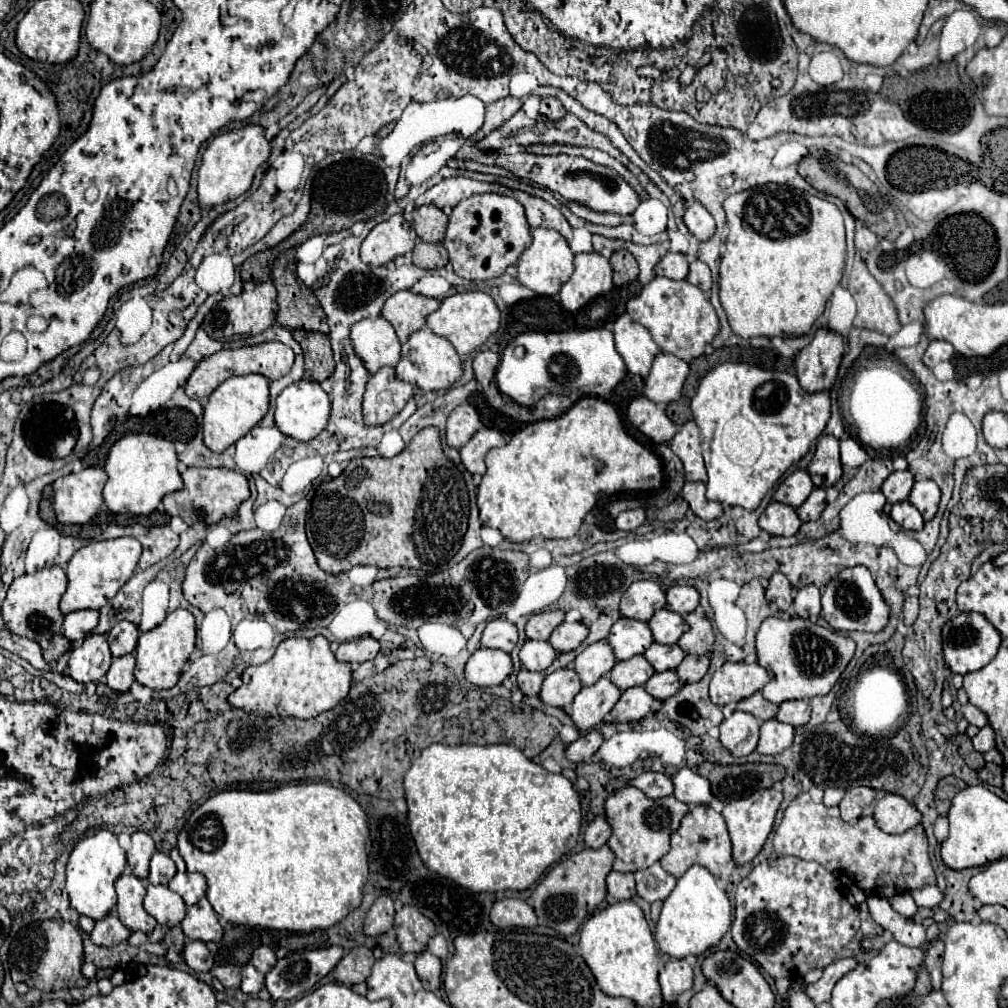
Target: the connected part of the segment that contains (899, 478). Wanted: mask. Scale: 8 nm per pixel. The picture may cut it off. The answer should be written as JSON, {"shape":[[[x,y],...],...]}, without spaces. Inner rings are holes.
{"shape":[[[894,471],[882,485],[882,493],[886,495],[888,503],[906,501],[914,485],[914,475],[910,471]]]}

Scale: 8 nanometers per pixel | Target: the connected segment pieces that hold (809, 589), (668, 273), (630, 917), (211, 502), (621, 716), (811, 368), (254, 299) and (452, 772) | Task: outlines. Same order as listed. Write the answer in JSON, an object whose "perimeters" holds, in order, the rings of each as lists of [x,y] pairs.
{"perimeters":[[[[806,585],[806,587],[798,589],[798,593],[794,597],[794,609],[796,609],[798,617],[816,619],[822,611],[822,607],[820,607],[820,589],[816,585]]],[[[666,253],[654,267],[656,275],[668,279],[684,279],[688,275],[688,261],[684,253]]],[[[620,901],[616,905],[608,905],[604,909],[600,909],[598,913],[594,913],[580,931],[580,955],[584,957],[586,965],[592,969],[600,989],[610,995],[610,997],[628,997],[632,1001],[638,1003],[638,1007],[650,1005],[652,997],[660,993],[660,985],[658,985],[658,951],[656,951],[656,943],[650,931],[650,925],[642,913],[642,909],[634,903],[634,901]]],[[[188,467],[182,473],[184,479],[184,489],[168,493],[162,503],[168,515],[178,515],[182,517],[188,525],[194,523],[206,523],[212,525],[216,521],[220,521],[224,515],[232,515],[238,505],[250,497],[250,489],[248,489],[248,479],[232,469],[226,467]]],[[[630,687],[622,693],[620,701],[614,705],[618,723],[634,723],[650,713],[654,697],[644,687]]],[[[820,327],[810,345],[806,345],[796,357],[796,375],[808,393],[830,389],[836,375],[840,361],[846,353],[846,341],[842,335]]],[[[264,281],[264,283],[256,283],[256,287],[252,291],[242,291],[240,295],[232,295],[232,297],[226,297],[226,299],[218,301],[208,311],[202,325],[212,339],[226,341],[232,335],[250,335],[250,333],[266,331],[274,323],[276,311],[278,311],[276,287],[272,285],[272,281]]],[[[430,745],[422,751],[422,755],[412,763],[412,767],[408,769],[408,773],[404,775],[404,791],[406,791],[406,803],[408,803],[408,823],[410,823],[410,833],[414,837],[416,849],[420,853],[422,863],[432,871],[438,873],[454,883],[458,883],[464,889],[470,891],[524,891],[528,889],[532,883],[538,881],[538,877],[550,867],[554,865],[562,855],[566,855],[568,851],[572,851],[576,847],[578,835],[580,835],[580,797],[574,789],[574,785],[564,777],[564,775],[554,775],[554,773],[546,773],[540,765],[536,765],[534,761],[530,761],[518,747],[514,745]]]]}

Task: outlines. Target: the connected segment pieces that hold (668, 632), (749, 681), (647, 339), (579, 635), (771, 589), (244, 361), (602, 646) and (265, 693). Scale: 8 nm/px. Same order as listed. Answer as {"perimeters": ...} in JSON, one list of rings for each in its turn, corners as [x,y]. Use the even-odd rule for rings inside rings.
{"perimeters":[[[[660,609],[654,613],[654,617],[648,621],[654,641],[664,643],[664,645],[674,645],[682,633],[686,631],[686,623],[682,615],[670,611],[670,609]]],[[[724,663],[710,681],[710,699],[714,705],[738,703],[770,681],[768,671],[758,663]]],[[[620,315],[614,321],[614,339],[628,371],[646,377],[658,353],[658,345],[652,341],[650,333],[640,323],[634,323],[628,315]]],[[[580,621],[580,623],[562,623],[558,625],[558,629],[554,629],[554,633],[550,635],[550,643],[556,651],[566,653],[566,651],[574,651],[584,639],[588,637],[588,627]]],[[[774,573],[770,577],[770,585],[766,589],[766,599],[776,603],[780,611],[786,611],[792,605],[792,585],[786,575]]],[[[266,341],[266,343],[258,343],[258,345],[252,345],[252,347],[240,347],[240,349],[224,349],[224,351],[218,351],[206,359],[202,359],[194,371],[190,373],[188,381],[186,381],[186,395],[190,399],[196,399],[200,403],[204,403],[210,393],[222,383],[226,381],[228,377],[232,375],[248,375],[248,373],[260,373],[264,377],[268,377],[270,381],[274,379],[280,379],[284,377],[290,367],[294,363],[294,351],[280,343],[280,341]]],[[[598,641],[586,647],[574,661],[574,669],[582,679],[582,685],[594,685],[602,675],[612,671],[616,665],[614,651],[608,641]]],[[[324,635],[312,639],[290,637],[284,639],[274,657],[262,665],[246,667],[242,673],[242,685],[228,697],[230,705],[258,715],[284,715],[310,719],[324,711],[334,709],[350,691],[352,685],[352,667],[350,663],[340,663],[332,649],[330,641]]]]}

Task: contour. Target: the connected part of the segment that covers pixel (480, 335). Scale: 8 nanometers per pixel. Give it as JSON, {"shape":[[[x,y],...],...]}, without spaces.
{"shape":[[[470,291],[470,293],[456,293],[452,297],[446,297],[440,305],[438,311],[430,313],[426,317],[426,325],[440,337],[448,339],[454,349],[458,351],[458,355],[462,359],[470,357],[470,353],[480,347],[500,325],[500,311],[496,307],[496,303],[492,301],[490,295],[482,293],[482,291]]]}

